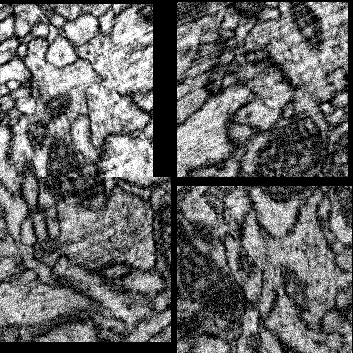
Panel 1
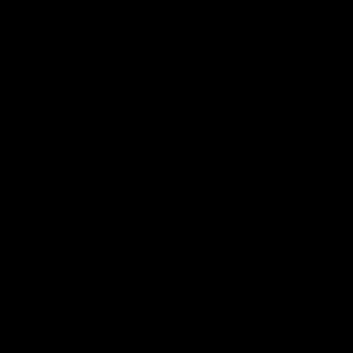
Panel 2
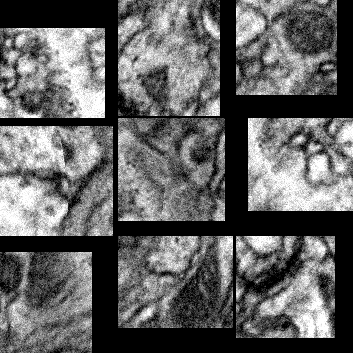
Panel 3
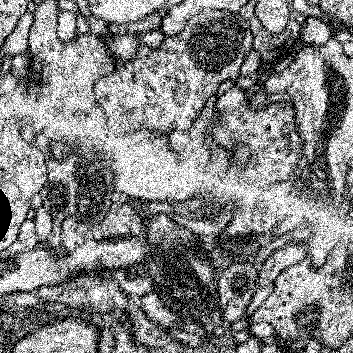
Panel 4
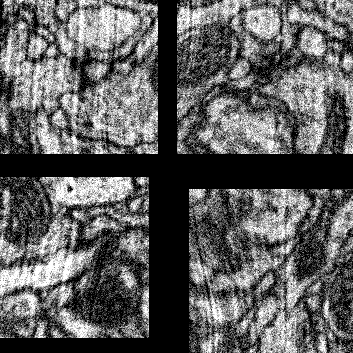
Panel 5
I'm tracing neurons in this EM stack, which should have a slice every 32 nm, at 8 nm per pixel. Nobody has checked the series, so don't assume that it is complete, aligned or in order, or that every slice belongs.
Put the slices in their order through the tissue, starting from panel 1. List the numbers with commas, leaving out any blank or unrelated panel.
1, 3, 4, 5

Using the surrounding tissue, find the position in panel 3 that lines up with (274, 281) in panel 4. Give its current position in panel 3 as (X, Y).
(123, 45)

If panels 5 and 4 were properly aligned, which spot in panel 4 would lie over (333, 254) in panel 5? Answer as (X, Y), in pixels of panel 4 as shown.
(337, 190)

